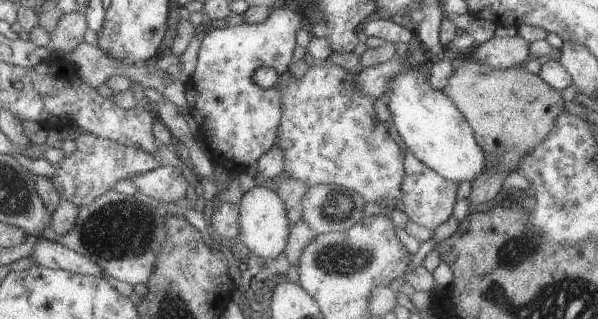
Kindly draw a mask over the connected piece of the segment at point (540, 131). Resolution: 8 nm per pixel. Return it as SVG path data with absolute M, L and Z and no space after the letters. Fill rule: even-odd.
M473 59L464 61L448 81L448 85L441 90L446 93L451 101L459 108L465 116L469 125L473 128L476 142L481 147L486 157L486 170L472 179L472 192L469 201L475 205L495 199L495 195L501 191L503 181L514 171L518 162L549 135L553 129L555 120L561 112L566 111L567 102L563 100L559 90L545 83L539 74L532 74L525 66L512 67L506 70L487 66Z

